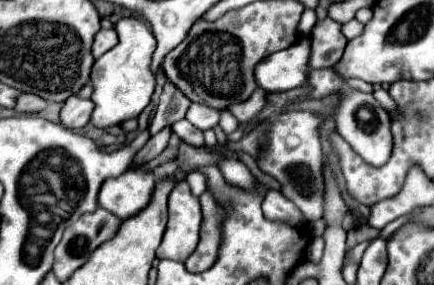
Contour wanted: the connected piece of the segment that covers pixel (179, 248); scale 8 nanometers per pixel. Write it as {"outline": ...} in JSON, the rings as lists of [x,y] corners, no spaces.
{"outline":[[[180,181],[168,195],[168,225],[164,239],[156,251],[158,259],[172,259],[184,263],[198,245],[198,229],[202,211],[198,199],[192,197],[186,181]]]}

